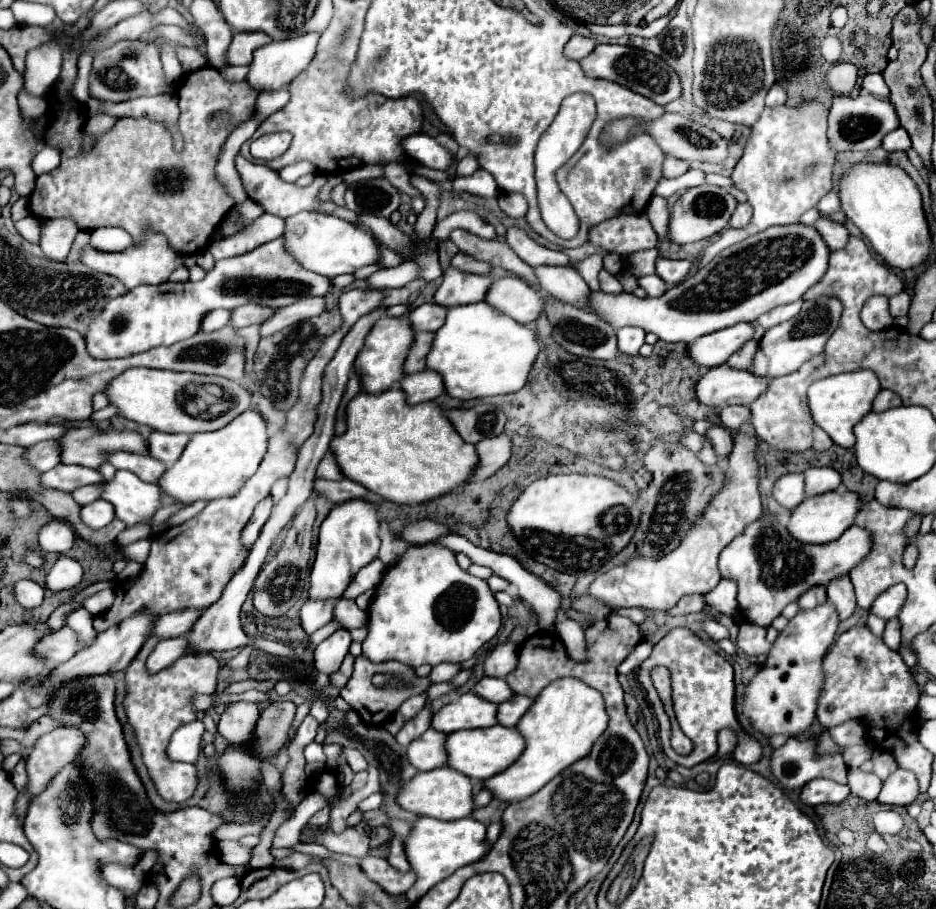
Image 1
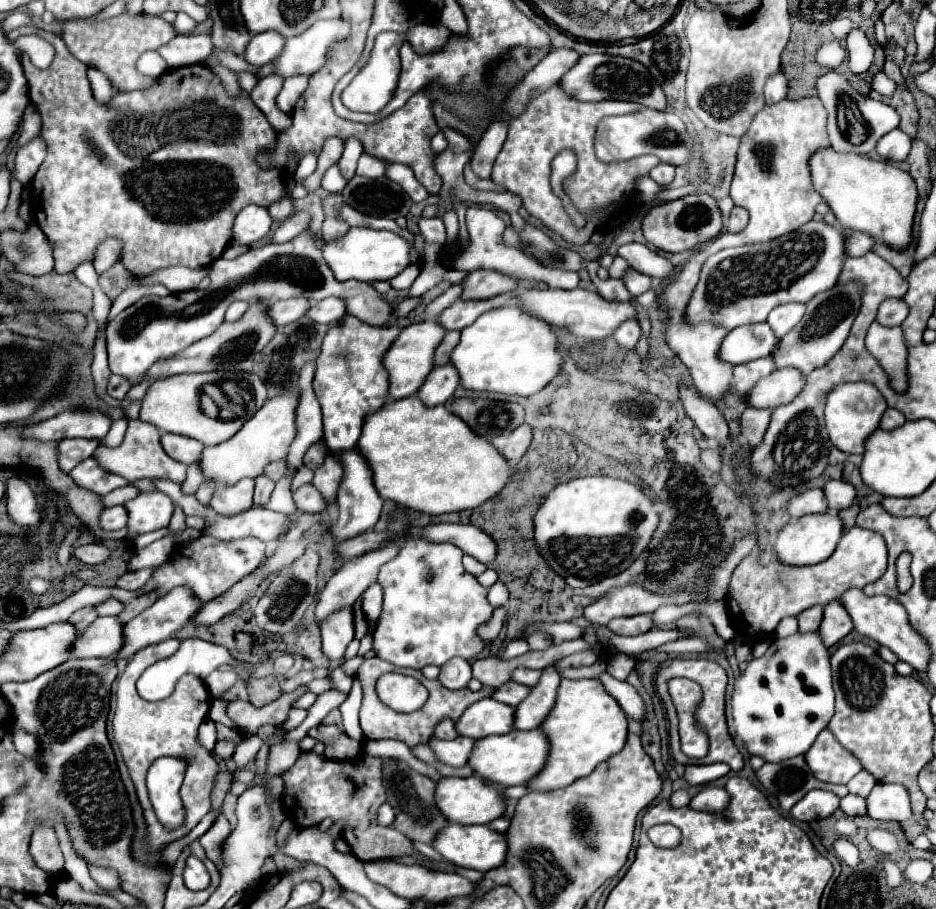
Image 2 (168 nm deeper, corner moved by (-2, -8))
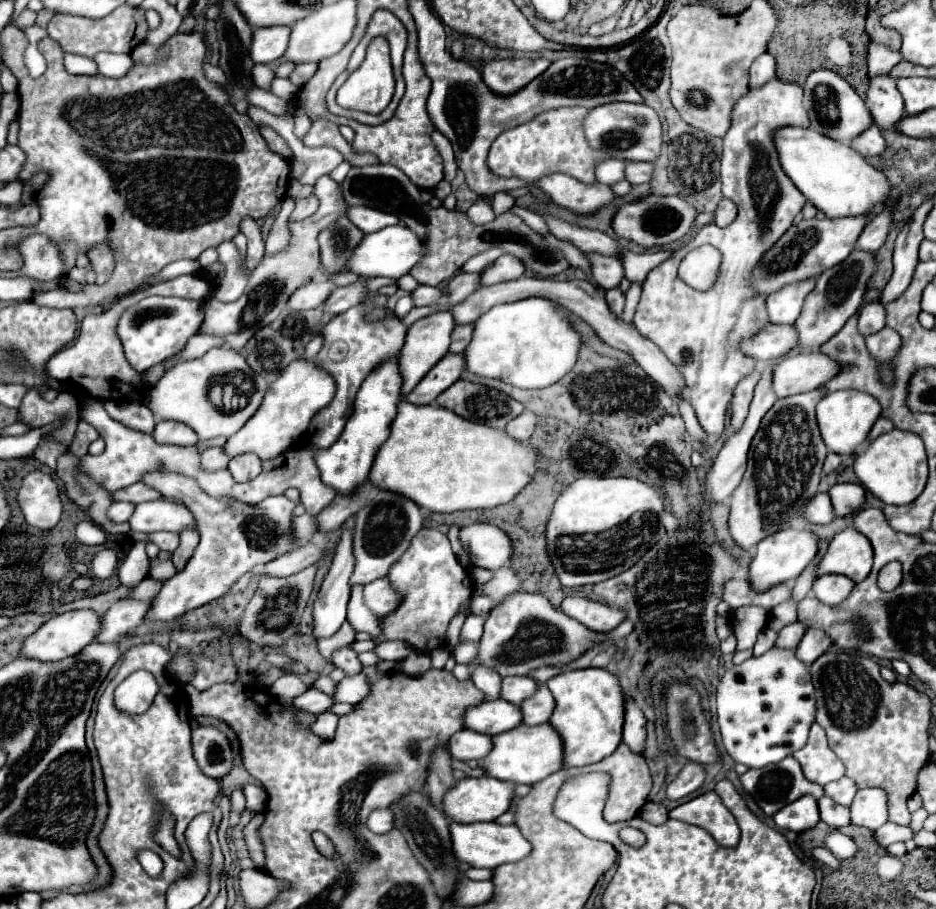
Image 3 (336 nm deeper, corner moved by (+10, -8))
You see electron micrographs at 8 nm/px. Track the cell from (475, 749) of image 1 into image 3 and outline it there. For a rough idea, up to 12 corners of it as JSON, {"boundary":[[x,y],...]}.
{"boundary":[[551,724],[493,738],[481,766],[493,778],[537,784],[563,768]]}

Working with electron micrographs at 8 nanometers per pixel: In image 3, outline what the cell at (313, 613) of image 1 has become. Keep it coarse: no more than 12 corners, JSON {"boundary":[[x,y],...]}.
{"boundary":[[377,488],[357,514],[351,584],[385,578],[423,528],[421,508]]}

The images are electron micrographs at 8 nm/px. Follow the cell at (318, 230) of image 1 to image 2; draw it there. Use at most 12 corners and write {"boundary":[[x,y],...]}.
{"boundary":[[349,228],[321,254],[337,280],[389,280],[409,266],[393,232]]}

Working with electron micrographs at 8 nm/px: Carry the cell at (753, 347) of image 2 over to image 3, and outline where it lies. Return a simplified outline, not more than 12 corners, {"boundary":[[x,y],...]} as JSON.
{"boundary":[[769,324],[743,352],[765,362],[797,346],[795,326]]}

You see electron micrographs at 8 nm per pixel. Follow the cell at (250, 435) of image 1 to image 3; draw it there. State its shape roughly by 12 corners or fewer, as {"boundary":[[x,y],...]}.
{"boundary":[[297,358],[223,450],[271,460],[335,396],[333,376]]}

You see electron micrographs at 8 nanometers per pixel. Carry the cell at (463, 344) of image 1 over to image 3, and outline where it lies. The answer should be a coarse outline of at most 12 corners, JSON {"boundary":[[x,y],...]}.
{"boundary":[[551,300],[491,308],[467,370],[547,388],[573,370],[581,336]]}

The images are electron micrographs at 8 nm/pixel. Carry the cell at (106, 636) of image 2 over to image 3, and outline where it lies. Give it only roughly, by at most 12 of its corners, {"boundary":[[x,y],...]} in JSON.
{"boundary":[[123,598],[103,614],[97,642],[119,642],[147,616],[153,600]]}

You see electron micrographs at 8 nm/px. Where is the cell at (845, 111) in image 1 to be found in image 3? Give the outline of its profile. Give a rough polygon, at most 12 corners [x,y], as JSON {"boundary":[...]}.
{"boundary":[[815,70],[803,88],[811,128],[849,142],[873,126],[839,74]]}

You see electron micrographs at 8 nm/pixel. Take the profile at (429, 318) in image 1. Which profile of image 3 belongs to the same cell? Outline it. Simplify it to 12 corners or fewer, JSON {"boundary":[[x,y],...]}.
{"boundary":[[589,280],[483,286],[451,308],[471,324],[497,304],[545,296],[627,352],[669,396],[687,392],[657,344],[615,316]]}

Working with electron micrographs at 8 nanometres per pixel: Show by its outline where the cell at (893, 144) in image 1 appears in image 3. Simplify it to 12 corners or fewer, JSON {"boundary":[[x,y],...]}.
{"boundary":[[877,126],[853,138],[849,146],[861,156],[877,156],[885,150]]}

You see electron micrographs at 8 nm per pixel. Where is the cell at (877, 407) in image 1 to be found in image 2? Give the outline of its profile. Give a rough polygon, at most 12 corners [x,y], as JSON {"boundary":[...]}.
{"boundary":[[887,408],[879,428],[891,430],[905,422],[903,412]]}

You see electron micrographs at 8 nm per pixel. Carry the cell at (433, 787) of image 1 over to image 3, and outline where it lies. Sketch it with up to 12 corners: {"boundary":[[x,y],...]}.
{"boundary":[[463,778],[443,798],[455,822],[493,822],[515,798],[513,782]]}

